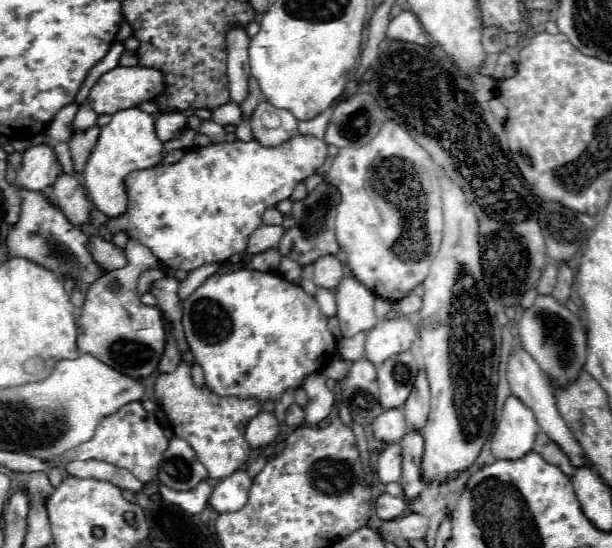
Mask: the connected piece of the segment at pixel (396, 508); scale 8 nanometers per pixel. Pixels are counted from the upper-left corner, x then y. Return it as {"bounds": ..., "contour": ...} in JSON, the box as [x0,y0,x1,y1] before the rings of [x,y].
{"bounds":[375,494,407,520],"contour":[[[381,494],[375,502],[375,512],[379,518],[383,520],[391,520],[401,516],[407,510],[407,502],[403,498],[391,496],[391,494]]]}

